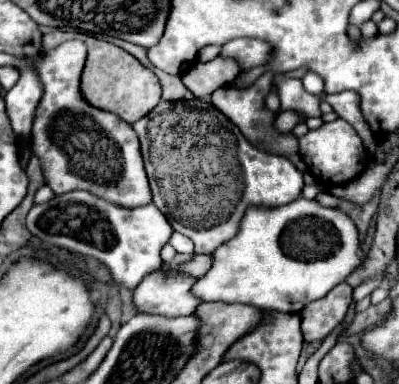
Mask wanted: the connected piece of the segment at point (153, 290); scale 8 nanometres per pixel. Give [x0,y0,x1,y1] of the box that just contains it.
[134,265,200,317]

